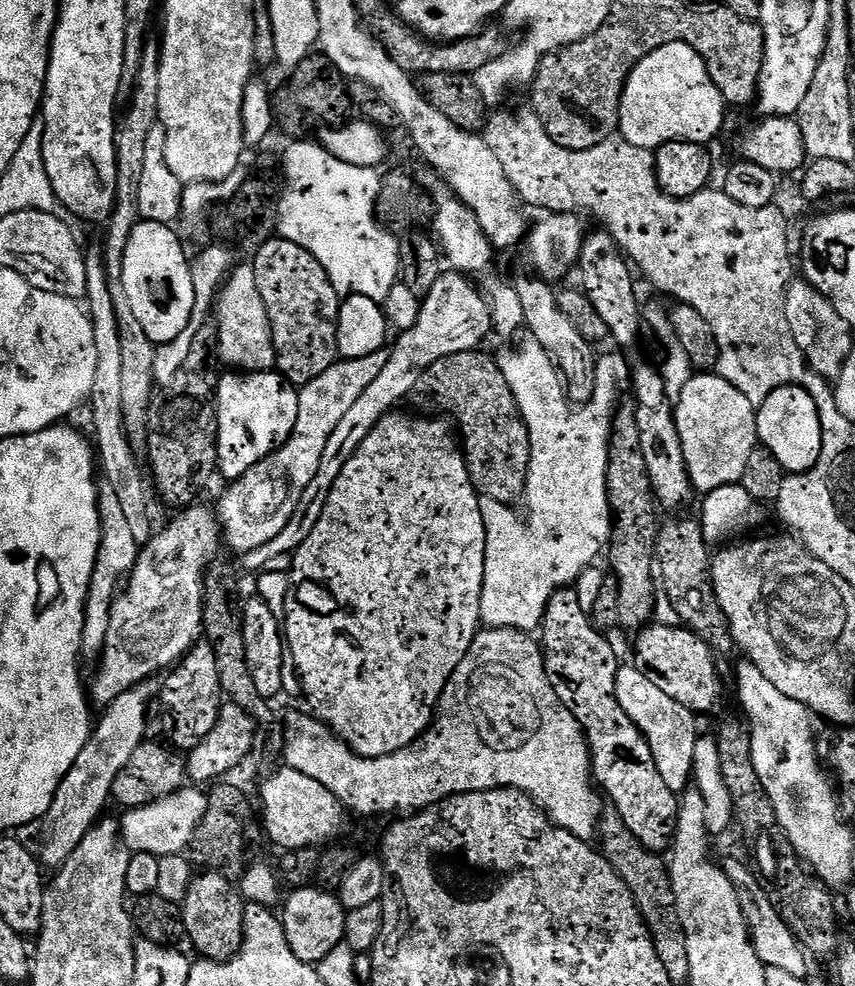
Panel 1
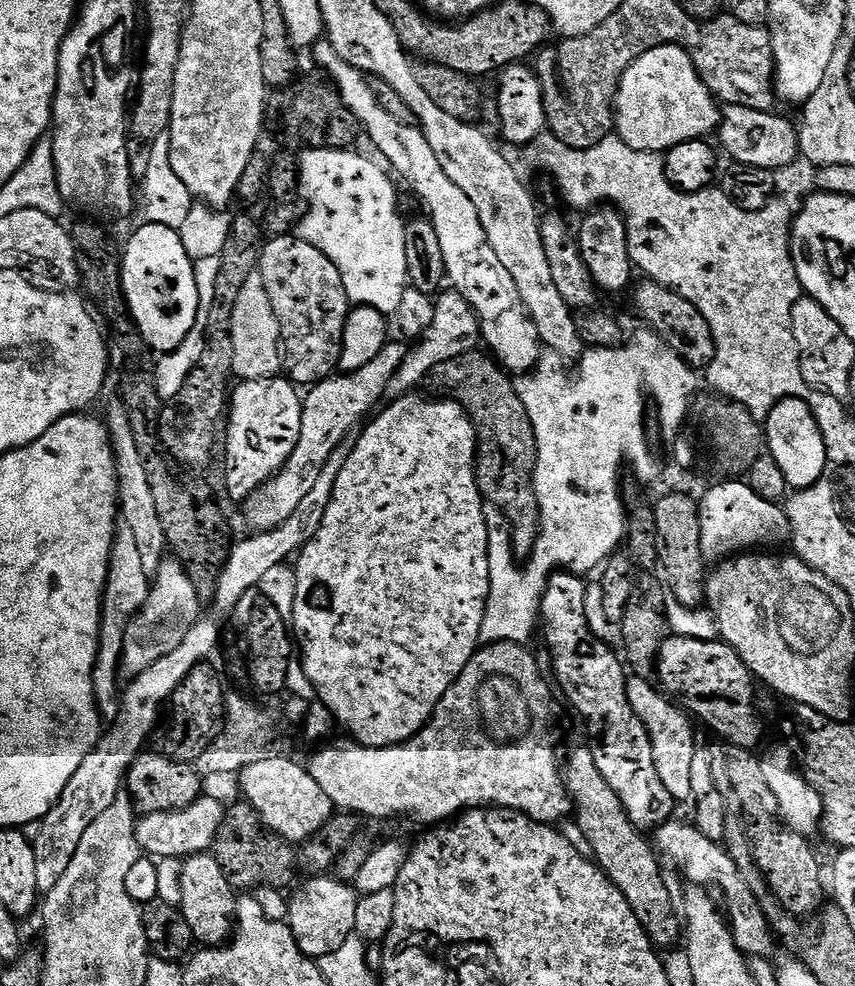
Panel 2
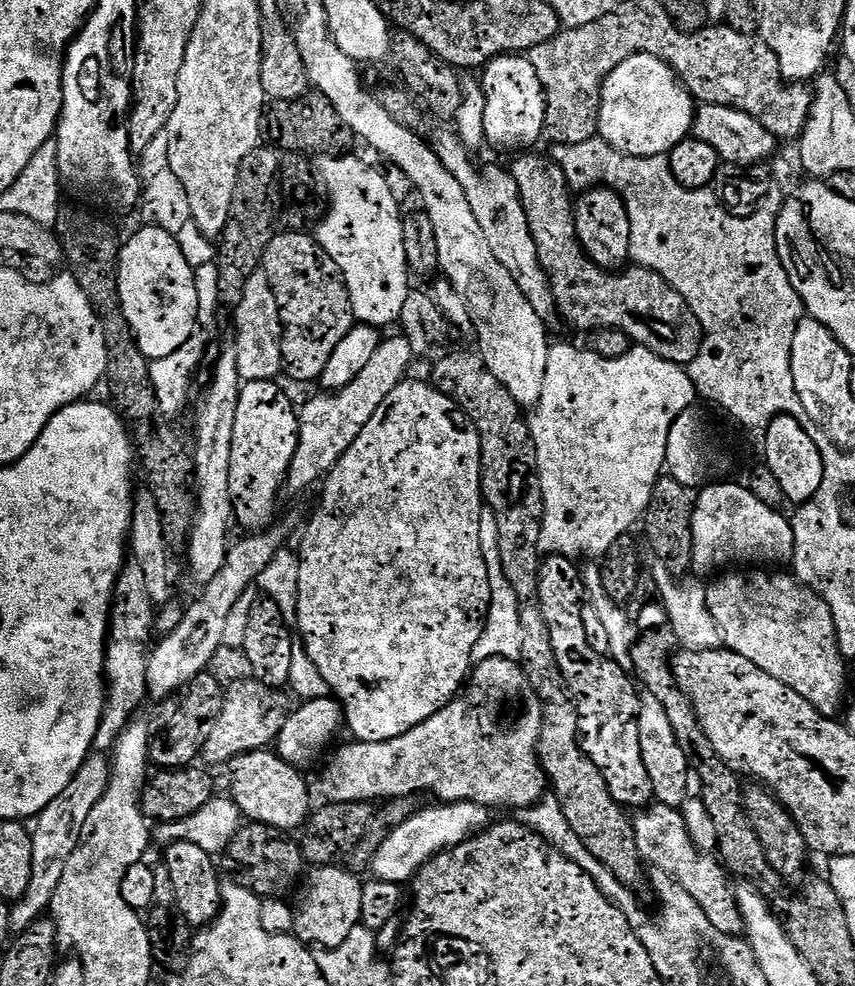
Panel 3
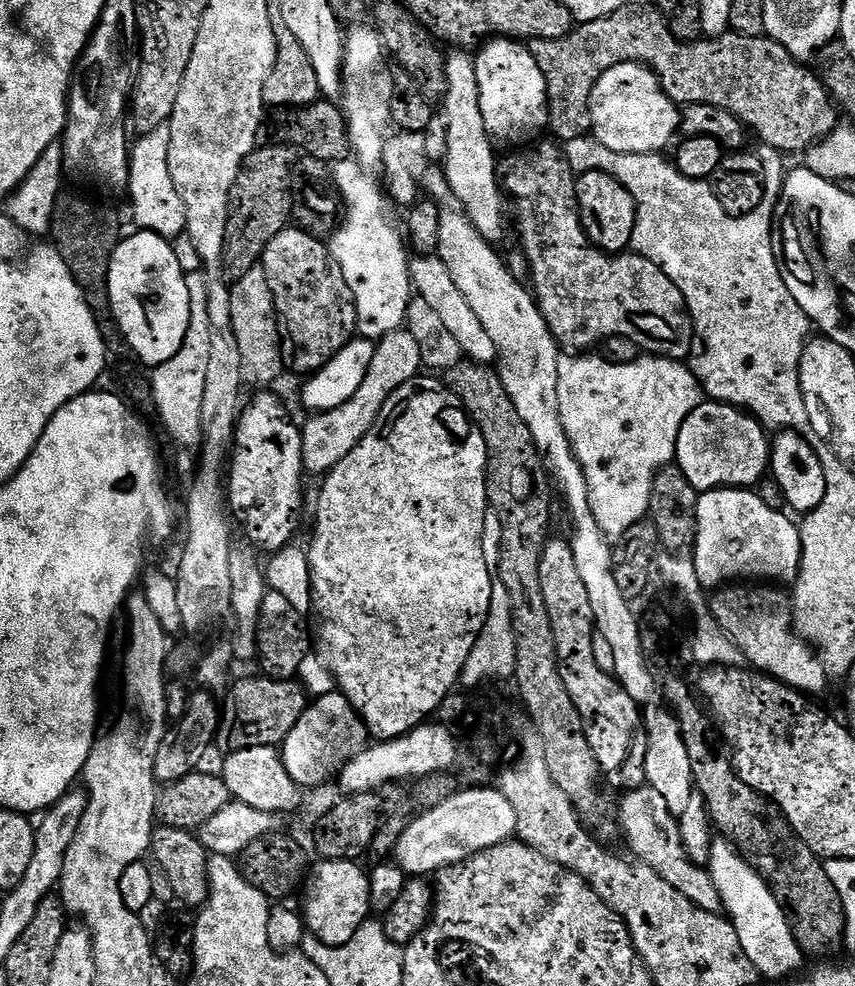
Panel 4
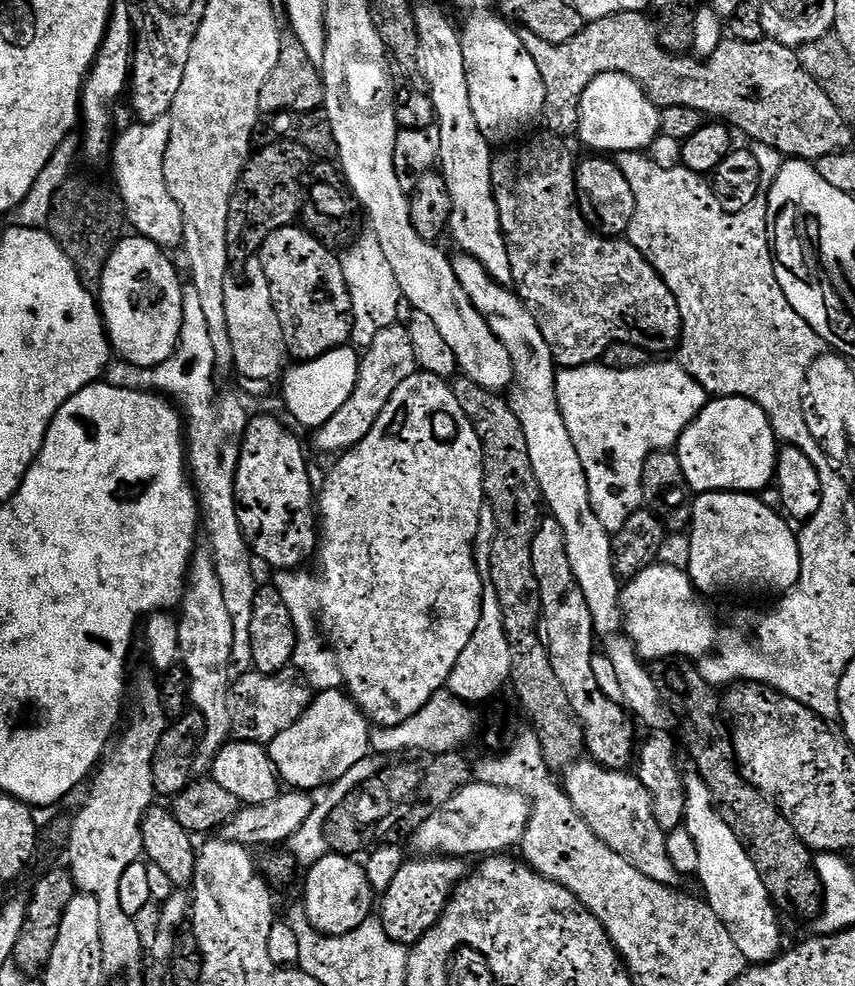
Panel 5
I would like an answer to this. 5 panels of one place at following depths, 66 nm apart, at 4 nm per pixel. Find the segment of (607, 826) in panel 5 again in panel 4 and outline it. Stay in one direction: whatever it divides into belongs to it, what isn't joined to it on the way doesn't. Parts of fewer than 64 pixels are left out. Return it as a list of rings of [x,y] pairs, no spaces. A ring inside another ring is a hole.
[[[650,787],[634,788],[623,793],[618,812],[618,828],[628,839],[628,848],[642,864],[649,864],[659,876],[666,878],[678,894],[690,898],[702,910],[719,913],[722,905],[720,895],[710,878],[707,867],[698,865],[689,858],[682,846],[680,821],[666,806],[666,801],[658,790]]]

